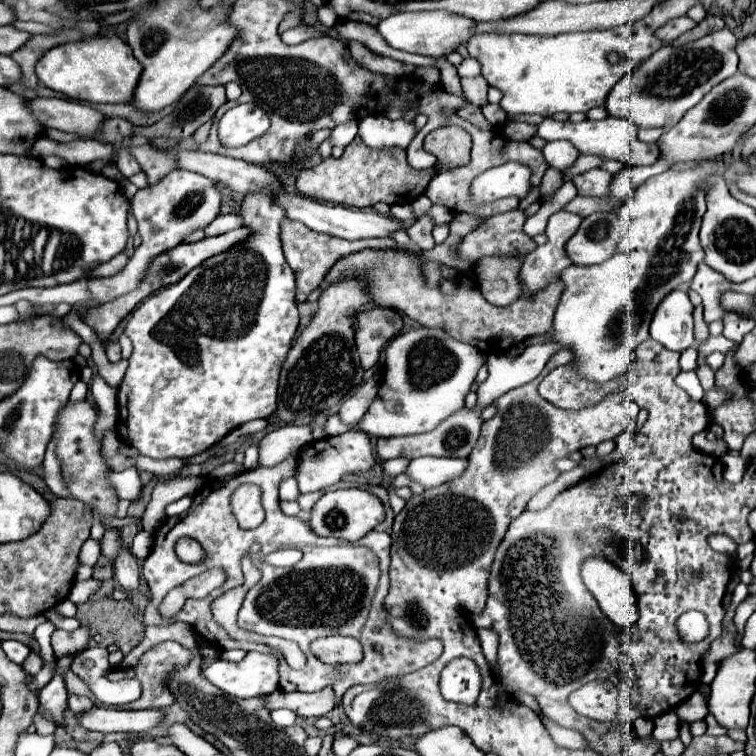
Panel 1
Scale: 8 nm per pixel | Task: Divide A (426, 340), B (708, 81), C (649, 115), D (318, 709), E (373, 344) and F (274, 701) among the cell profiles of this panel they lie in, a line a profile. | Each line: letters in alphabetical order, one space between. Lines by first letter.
A
B C
D F
E

